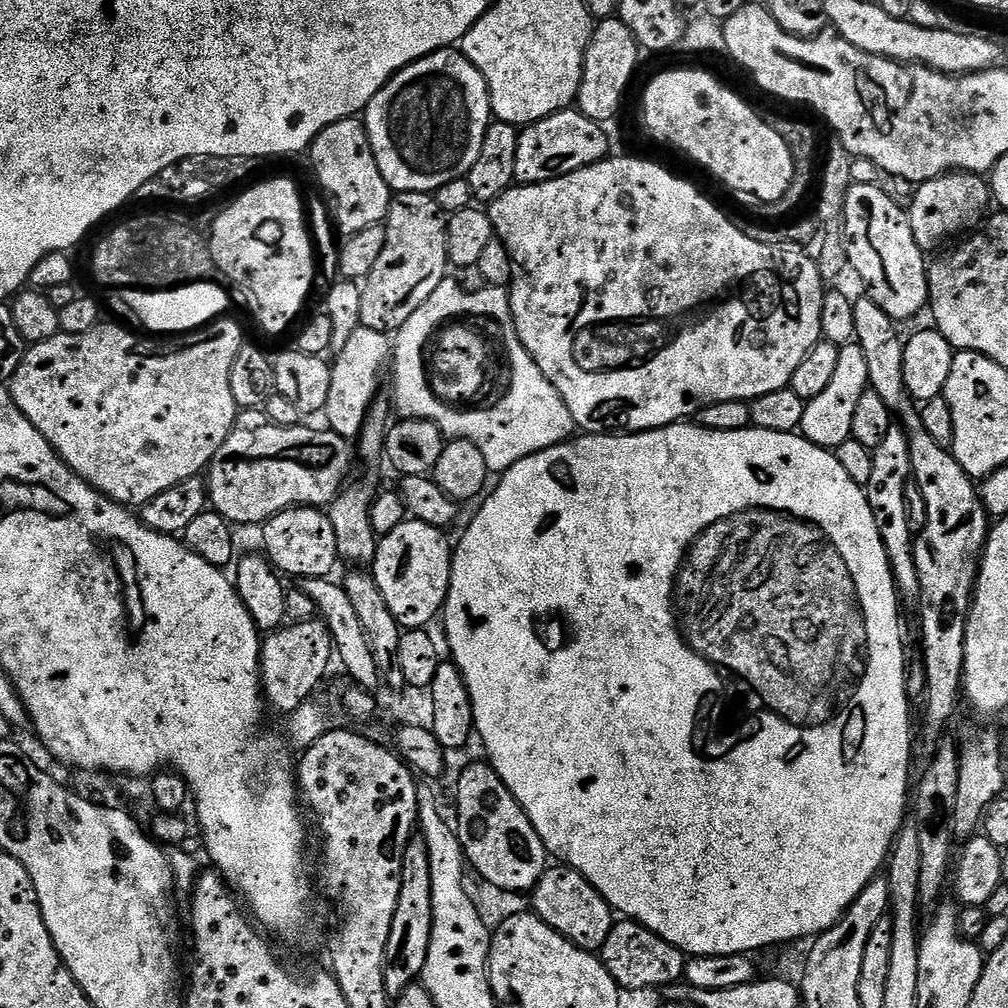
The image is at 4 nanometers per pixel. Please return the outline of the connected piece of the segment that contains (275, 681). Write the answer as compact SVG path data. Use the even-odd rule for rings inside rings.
M323 619L289 623L269 631L260 646L260 683L267 707L283 718L291 717L302 702L317 695L316 687L323 682L332 660L334 664L332 635Z

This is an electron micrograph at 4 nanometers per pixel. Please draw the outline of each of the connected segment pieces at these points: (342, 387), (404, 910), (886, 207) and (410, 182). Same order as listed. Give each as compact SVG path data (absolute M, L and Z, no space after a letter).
M360 325L354 330L342 350L333 359L329 397L326 400L323 417L326 418L329 431L338 433L344 439L359 437L361 426L368 416L368 410L377 397L378 378L384 366L389 363L392 354L392 342L387 333L370 330Z
M413 835L406 846L402 862L402 888L398 890L398 910L394 910L394 923L390 925L390 942L386 942L386 962L384 963L384 981L386 994L390 998L401 996L411 984L419 981L422 966L426 966L426 950L430 950L432 933L432 903L430 902L430 858L423 836Z
M853 183L847 191L844 207L844 249L848 255L847 267L853 268L860 275L862 283L868 287L867 299L873 300L886 312L890 319L903 322L920 311L925 311L928 304L928 264L926 253L914 242L914 234L910 230L908 213L884 190L881 185L860 185Z
M441 48L389 78L364 109L362 119L378 170L393 193L435 194L446 182L467 177L494 117L479 70L463 52Z

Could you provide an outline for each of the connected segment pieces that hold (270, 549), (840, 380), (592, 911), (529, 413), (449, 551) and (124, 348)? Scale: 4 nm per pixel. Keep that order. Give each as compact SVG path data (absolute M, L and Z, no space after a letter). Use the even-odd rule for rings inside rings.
M287 508L264 521L262 531L263 555L277 573L285 577L300 576L301 581L319 580L333 575L332 571L338 565L338 542L334 538L334 526L330 526L327 511L319 508Z
M859 343L843 345L838 354L838 366L834 369L834 379L830 381L830 386L826 386L826 390L822 390L822 394L818 394L818 398L805 403L799 431L819 448L835 450L842 446L842 442L852 439L854 409L866 391L869 391L866 354L862 354Z
M552 866L545 871L531 893L531 907L546 926L562 934L571 944L593 954L599 953L614 923L614 909L594 890L594 886L582 874L567 866Z
M445 278L438 286L438 290L434 290L434 294L430 294L430 298L426 298L426 302L422 302L422 306L418 306L418 310L414 310L414 314L410 314L410 318L406 318L406 322L400 327L399 332L395 333L394 355L390 360L392 392L396 395L395 411L397 408L401 412L400 416L405 420L428 420L430 423L436 424L445 437L474 442L474 446L478 446L478 450L482 450L482 458L486 458L488 471L492 474L503 474L506 470L510 470L510 466L522 462L522 458L558 446L577 431L570 410L566 410L566 402L562 402L562 394L558 394L558 390L554 390L554 386L546 378L546 374L542 374L542 370L538 370L538 362L534 362L526 350L526 346L522 346L516 333L512 307L508 298L509 293L502 288L480 286L477 292L467 292L462 285L455 284L452 278Z
M408 518L394 526L376 545L376 560L370 572L401 629L427 629L428 623L441 615L444 599L448 597L454 551L444 536L447 535L441 529Z
M217 318L202 330L193 331L191 334L173 335L164 344L164 352L143 352L137 350L136 344L129 336L125 336L115 323L97 326L86 334L77 336L59 335L50 338L41 344L33 344L25 351L18 370L10 381L10 391L18 410L44 435L46 442L56 452L56 455L92 488L96 488L103 496L110 497L117 504L125 506L143 506L149 504L162 490L170 490L178 486L186 478L199 476L211 464L216 451L226 442L232 433L232 427L238 415L234 402L234 394L230 390L230 366L234 366L234 358L238 358L238 350L246 343L244 332L229 318Z

